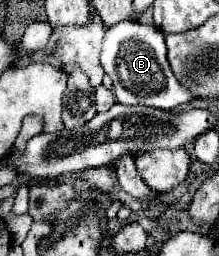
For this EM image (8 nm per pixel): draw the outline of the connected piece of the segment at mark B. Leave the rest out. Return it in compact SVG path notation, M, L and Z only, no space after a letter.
M121 21L105 31L101 67L113 79L113 93L123 105L149 105L157 109L175 109L193 99L187 87L179 85L169 61L165 35L151 25L137 21Z

